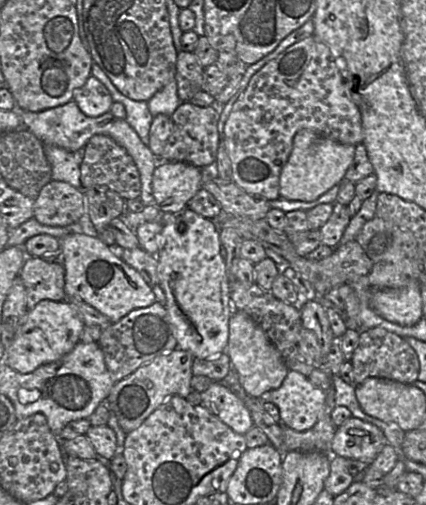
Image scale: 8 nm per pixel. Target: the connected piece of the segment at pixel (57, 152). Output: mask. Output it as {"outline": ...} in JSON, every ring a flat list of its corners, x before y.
{"outline":[[44,145,44,149,51,166,52,180,66,182,76,189,81,189,80,164,84,149,73,153,53,145]]}

